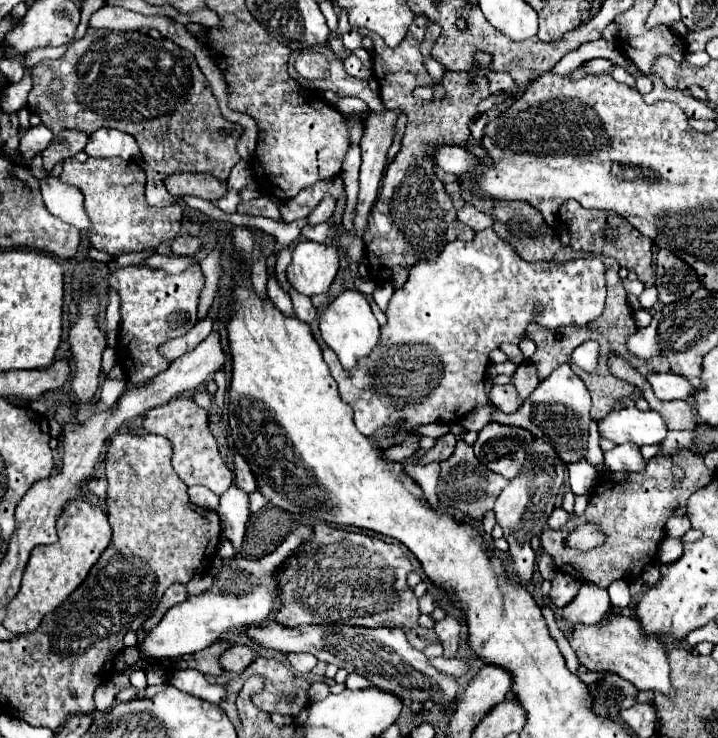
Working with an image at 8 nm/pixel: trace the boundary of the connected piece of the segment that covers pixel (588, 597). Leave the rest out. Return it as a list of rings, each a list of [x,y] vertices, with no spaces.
[[[588,582],[582,584],[578,596],[562,608],[560,622],[564,630],[572,630],[574,624],[596,624],[610,610],[610,598],[604,588],[592,586]]]

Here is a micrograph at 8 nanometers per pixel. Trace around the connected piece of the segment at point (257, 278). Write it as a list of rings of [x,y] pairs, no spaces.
[[[262,255],[251,267],[251,281],[257,295],[266,298],[268,274],[266,270],[266,256]]]

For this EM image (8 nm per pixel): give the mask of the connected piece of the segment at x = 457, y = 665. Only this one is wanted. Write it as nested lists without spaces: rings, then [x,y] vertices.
[[[431,657],[430,662],[432,662],[432,666],[441,672],[456,677],[462,676],[470,670],[467,664],[463,663],[462,660],[456,658],[445,659],[443,657]]]

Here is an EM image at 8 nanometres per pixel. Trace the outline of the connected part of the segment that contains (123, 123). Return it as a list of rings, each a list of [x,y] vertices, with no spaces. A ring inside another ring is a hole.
[[[86,30],[86,36],[70,44],[68,52],[50,62],[40,62],[34,68],[34,86],[28,94],[28,110],[40,116],[42,124],[48,126],[54,136],[60,136],[62,128],[76,128],[84,134],[92,134],[98,128],[116,128],[136,138],[142,158],[146,160],[146,200],[152,206],[174,204],[176,198],[166,190],[164,178],[178,172],[210,172],[218,180],[226,182],[230,170],[240,162],[236,142],[240,136],[220,136],[220,128],[232,126],[220,112],[218,100],[212,94],[210,82],[202,74],[196,58],[190,50],[180,48],[168,38],[154,40],[144,30],[136,32],[112,32],[112,30]],[[54,80],[62,82],[60,92],[50,92]]]

